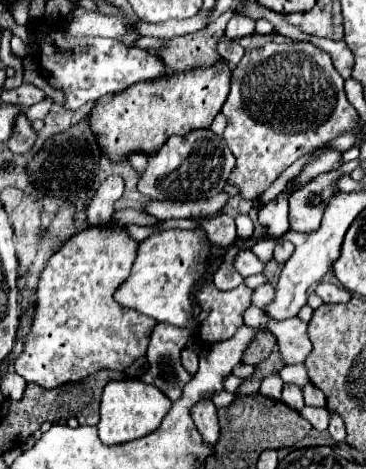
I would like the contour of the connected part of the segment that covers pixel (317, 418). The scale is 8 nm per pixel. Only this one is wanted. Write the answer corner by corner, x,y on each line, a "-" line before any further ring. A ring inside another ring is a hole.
303,407
301,415
317,429
317,431
325,431
329,427
329,411
327,407

